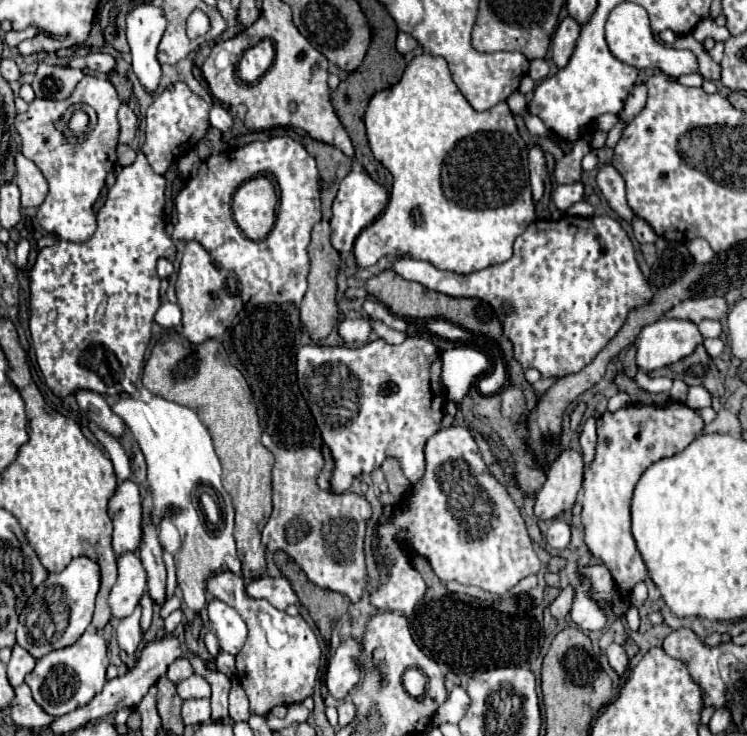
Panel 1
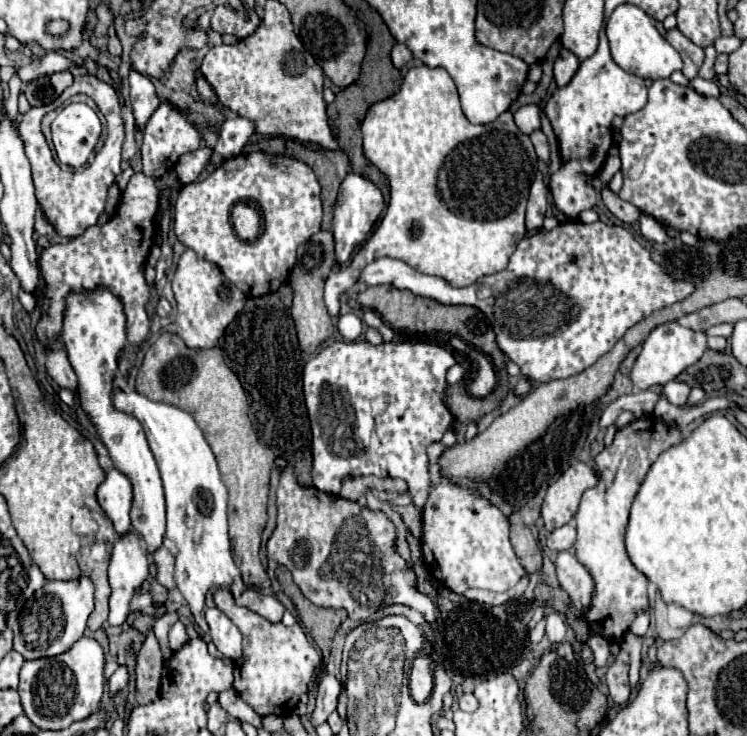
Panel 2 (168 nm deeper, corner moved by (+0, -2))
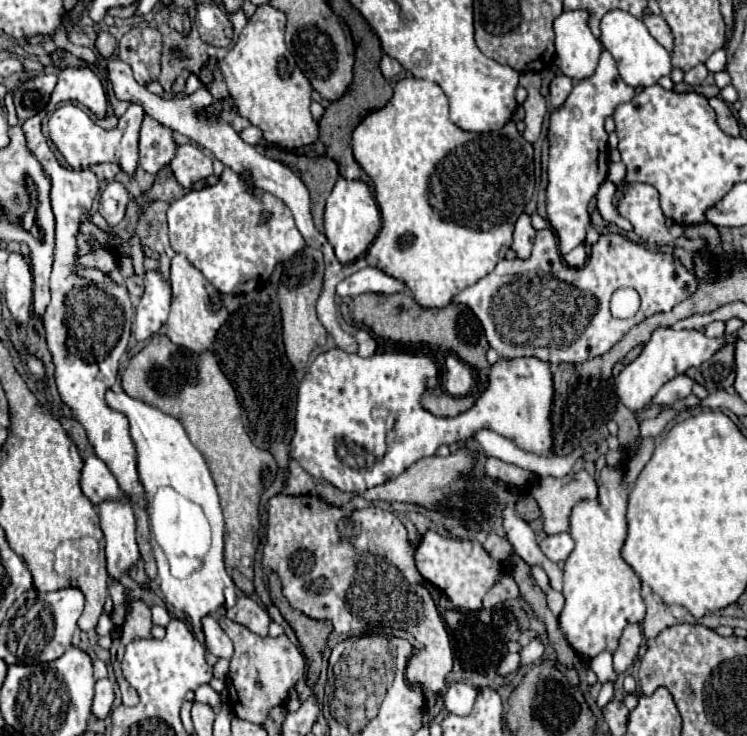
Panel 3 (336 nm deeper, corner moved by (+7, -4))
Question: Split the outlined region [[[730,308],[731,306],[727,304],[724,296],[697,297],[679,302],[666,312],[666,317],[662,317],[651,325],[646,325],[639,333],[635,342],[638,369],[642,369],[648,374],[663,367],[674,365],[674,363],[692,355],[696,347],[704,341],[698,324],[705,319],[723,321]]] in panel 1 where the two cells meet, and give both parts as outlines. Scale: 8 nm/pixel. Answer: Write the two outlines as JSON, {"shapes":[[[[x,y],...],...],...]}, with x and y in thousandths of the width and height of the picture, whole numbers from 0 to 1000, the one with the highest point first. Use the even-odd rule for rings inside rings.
{"shapes":[[[[969,402],[933,404],[909,410],[892,424],[892,431],[932,440],[944,433],[968,436],[977,418]]],[[[886,431],[882,436],[865,442],[854,455],[850,465],[854,501],[859,501],[867,508],[888,499],[902,496],[902,493],[926,482],[932,471],[941,463],[942,459],[934,447],[934,440],[913,433]]]]}

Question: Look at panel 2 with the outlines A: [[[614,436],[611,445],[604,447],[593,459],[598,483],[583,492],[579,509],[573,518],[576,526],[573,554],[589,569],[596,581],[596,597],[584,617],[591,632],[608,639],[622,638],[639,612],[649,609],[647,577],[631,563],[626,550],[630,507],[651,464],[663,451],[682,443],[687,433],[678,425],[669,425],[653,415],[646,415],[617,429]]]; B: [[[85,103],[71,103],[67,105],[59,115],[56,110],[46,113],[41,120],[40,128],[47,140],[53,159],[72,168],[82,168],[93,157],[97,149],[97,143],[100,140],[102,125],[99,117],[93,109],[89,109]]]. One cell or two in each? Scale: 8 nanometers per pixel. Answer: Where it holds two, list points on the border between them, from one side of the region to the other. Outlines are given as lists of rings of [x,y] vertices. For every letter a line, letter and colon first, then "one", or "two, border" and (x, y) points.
A: one
B: two, border (57, 115), (50, 123), (50, 133), (52, 136), (52, 147), (58, 161)

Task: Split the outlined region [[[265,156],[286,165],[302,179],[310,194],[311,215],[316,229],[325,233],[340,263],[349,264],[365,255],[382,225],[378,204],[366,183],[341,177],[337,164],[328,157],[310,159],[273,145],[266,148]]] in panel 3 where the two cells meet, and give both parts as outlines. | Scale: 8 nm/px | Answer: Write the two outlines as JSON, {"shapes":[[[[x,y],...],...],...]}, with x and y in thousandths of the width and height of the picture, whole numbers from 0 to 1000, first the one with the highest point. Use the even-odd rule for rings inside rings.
{"shapes":[[[[365,197],[356,201],[355,212],[383,224],[404,243],[415,264],[416,292],[423,311],[435,315],[432,295],[436,272],[450,245],[456,239],[448,219],[432,212],[415,216],[415,213]]],[[[455,239],[436,272],[432,304],[438,326],[447,336],[446,341],[455,357],[467,359],[489,346],[511,306],[509,285],[498,257],[485,246]]]]}

